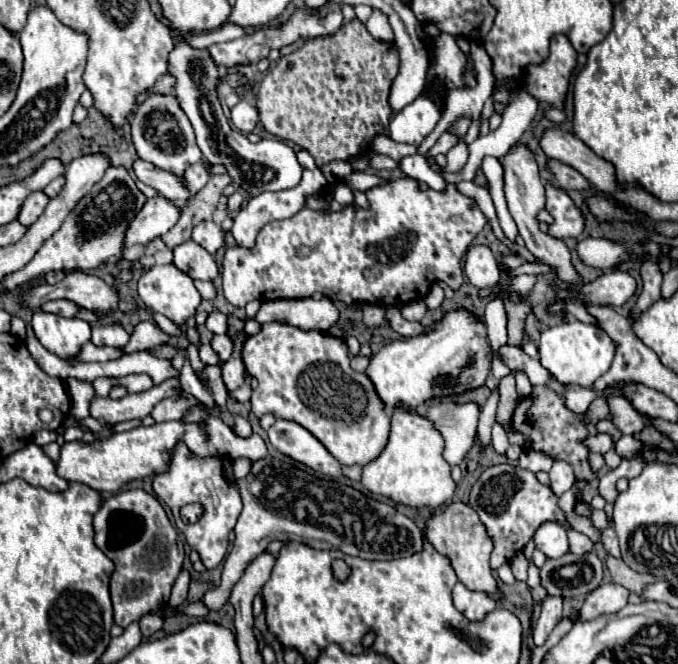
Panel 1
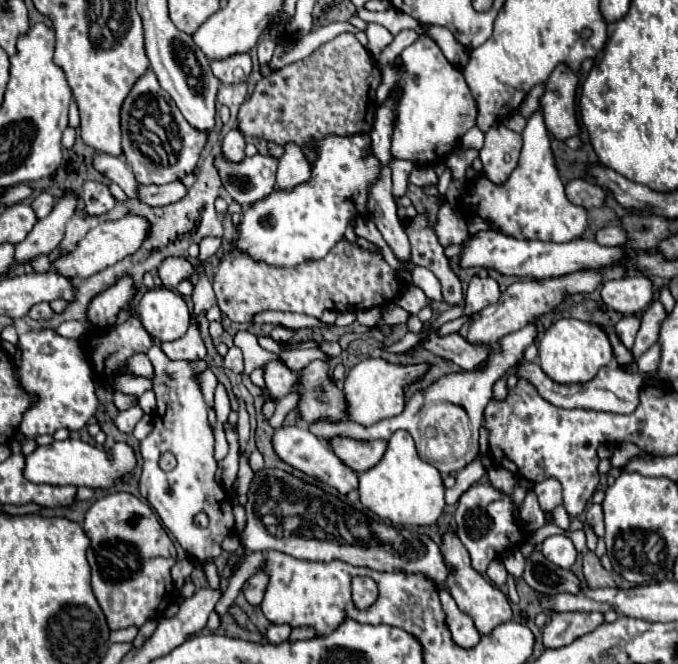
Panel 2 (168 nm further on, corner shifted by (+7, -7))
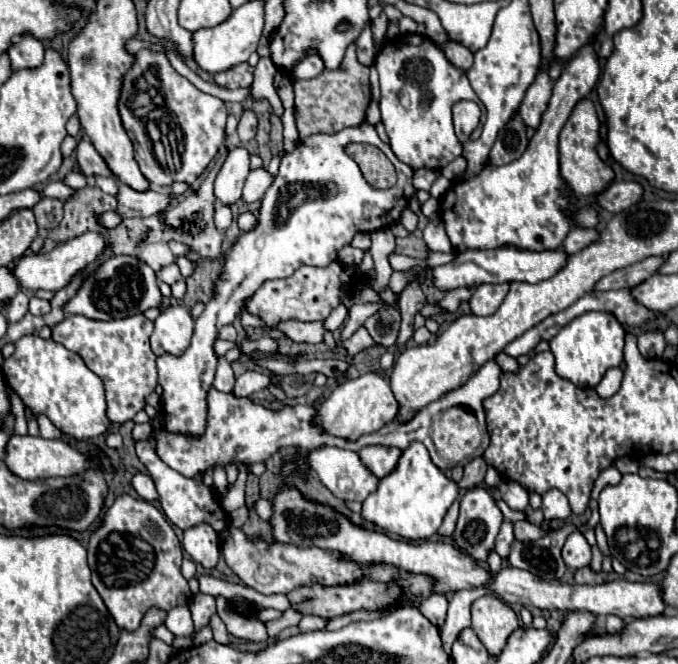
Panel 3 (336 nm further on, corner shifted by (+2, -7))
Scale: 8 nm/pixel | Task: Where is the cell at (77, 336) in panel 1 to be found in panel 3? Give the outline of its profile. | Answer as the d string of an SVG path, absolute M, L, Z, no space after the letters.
M35 334L19 338L15 342L15 352L3 364L5 378L13 390L21 396L23 404L29 406L35 416L45 414L59 430L67 432L79 440L91 440L105 434L111 422L105 414L105 388L101 378L93 374L79 354L73 354L65 346L43 340Z

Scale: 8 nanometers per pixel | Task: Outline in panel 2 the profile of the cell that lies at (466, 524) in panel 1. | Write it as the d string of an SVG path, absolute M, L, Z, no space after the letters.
M454 532L442 534L440 550L444 554L444 562L448 562L448 568L452 570L452 574L448 574L448 590L450 590L452 598L456 600L458 608L462 612L466 612L468 616L472 616L478 632L480 634L488 634L498 624L508 622L512 618L512 608L510 608L510 602L508 602L506 594L502 594L494 584L490 584L480 572L472 570L472 564L470 564L470 558L468 558L468 550L460 542L460 538L456 538Z

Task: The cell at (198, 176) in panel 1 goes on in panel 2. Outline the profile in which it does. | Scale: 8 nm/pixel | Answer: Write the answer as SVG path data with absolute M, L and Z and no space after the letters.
M180 180L162 186L140 186L140 200L150 206L168 206L184 198L186 192L188 188Z

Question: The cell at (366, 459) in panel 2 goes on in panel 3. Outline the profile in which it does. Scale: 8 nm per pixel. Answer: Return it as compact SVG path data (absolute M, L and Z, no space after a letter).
M365 446L361 448L359 458L377 478L385 478L395 470L401 458L401 450L389 446Z

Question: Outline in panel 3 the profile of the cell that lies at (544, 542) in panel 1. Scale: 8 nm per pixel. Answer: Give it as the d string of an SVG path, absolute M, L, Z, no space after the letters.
M581 532L569 534L563 546L563 560L569 568L585 568L591 562L591 546Z

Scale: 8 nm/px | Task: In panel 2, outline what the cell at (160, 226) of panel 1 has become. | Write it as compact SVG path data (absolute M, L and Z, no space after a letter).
M126 214L118 220L104 220L100 222L96 228L92 228L74 248L74 252L70 252L68 256L58 258L52 264L54 272L60 272L66 278L74 278L74 276L82 276L88 278L100 270L104 270L106 266L112 266L116 262L120 262L126 256L132 256L144 242L144 238L148 236L148 218L138 216L138 214Z

